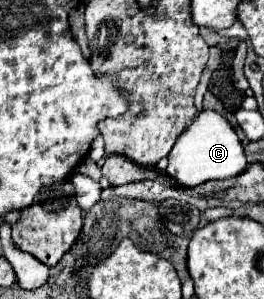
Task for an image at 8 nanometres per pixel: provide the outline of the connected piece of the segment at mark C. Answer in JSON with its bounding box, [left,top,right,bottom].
[166,111,248,187]

